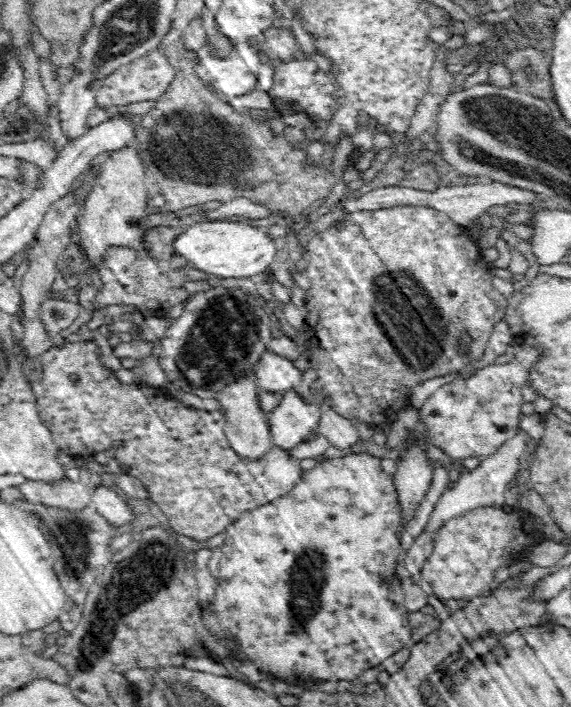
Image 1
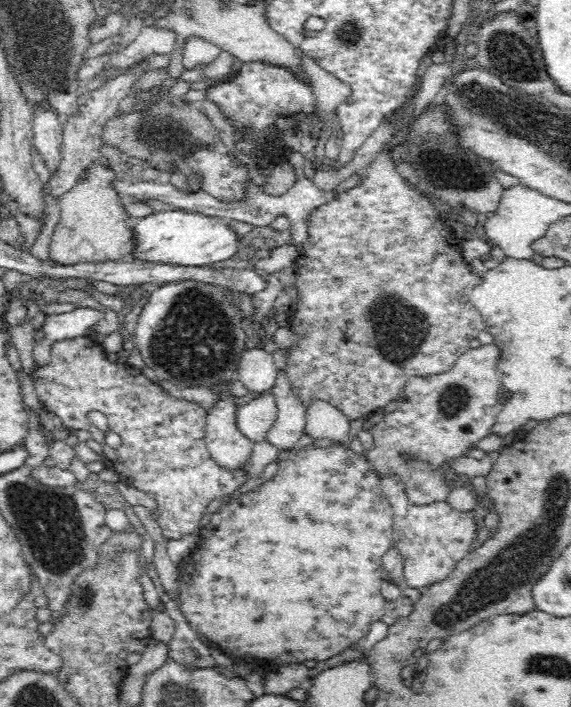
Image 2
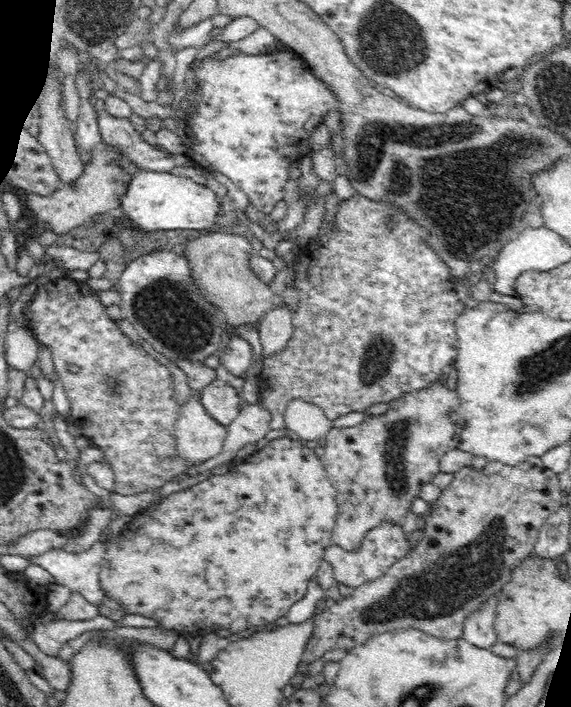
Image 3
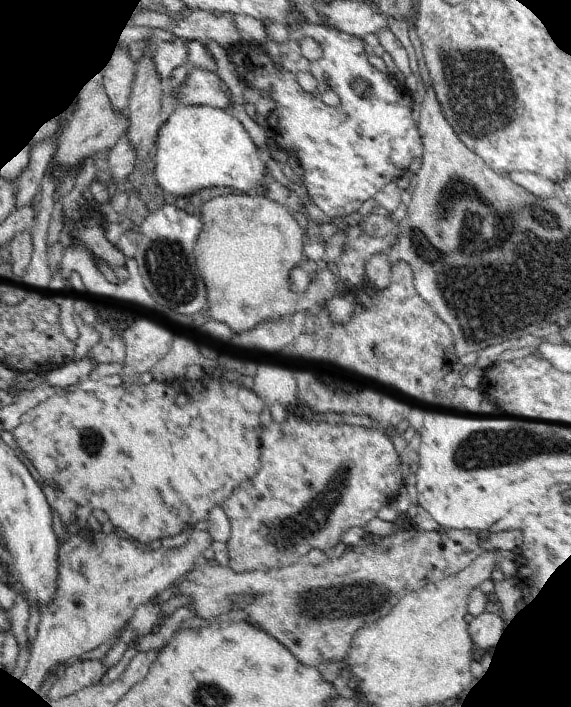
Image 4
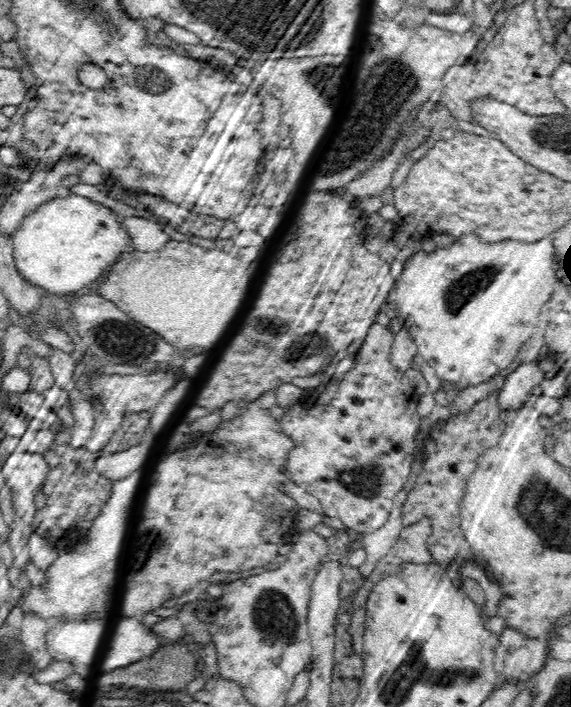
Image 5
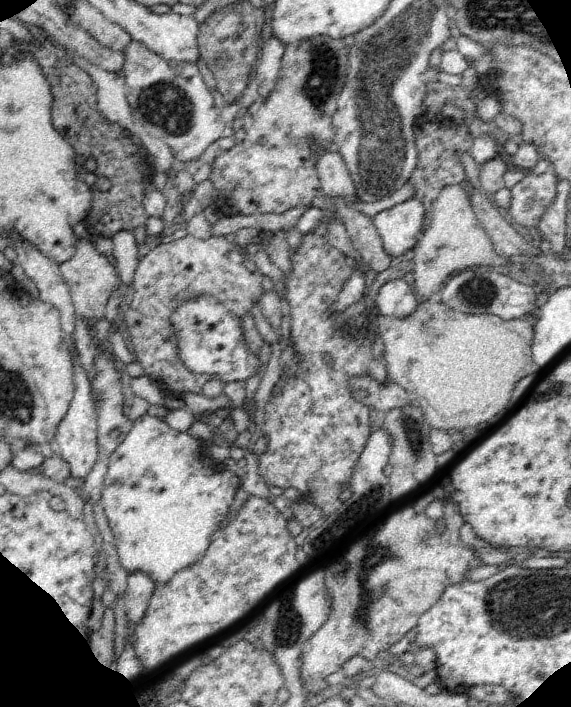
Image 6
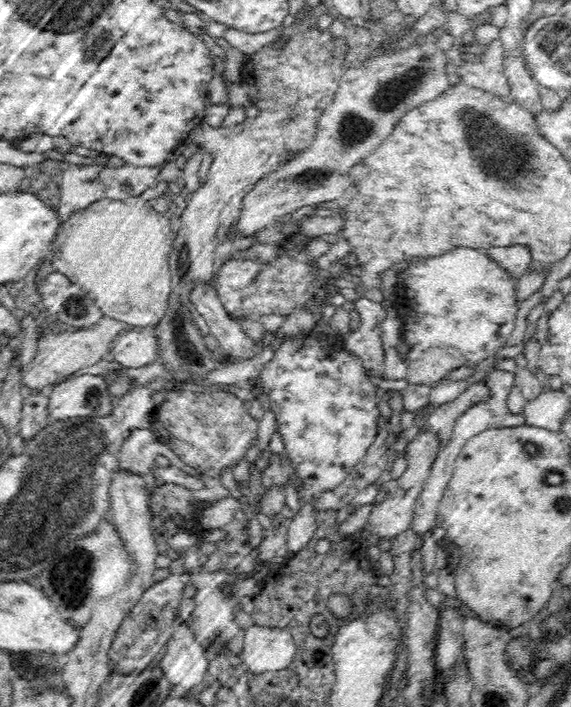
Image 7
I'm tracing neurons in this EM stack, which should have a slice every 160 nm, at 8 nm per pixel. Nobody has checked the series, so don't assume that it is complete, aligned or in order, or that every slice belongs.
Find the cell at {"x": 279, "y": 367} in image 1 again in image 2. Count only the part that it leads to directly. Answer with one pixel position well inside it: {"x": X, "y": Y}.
{"x": 256, "y": 371}

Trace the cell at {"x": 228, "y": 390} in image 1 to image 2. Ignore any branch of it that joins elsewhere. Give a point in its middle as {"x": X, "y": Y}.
{"x": 230, "y": 449}

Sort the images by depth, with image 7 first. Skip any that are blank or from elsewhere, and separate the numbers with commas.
7, 6, 5, 4, 3, 2, 1

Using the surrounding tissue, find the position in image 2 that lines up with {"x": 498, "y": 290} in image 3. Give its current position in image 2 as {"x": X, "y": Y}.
{"x": 480, "y": 244}

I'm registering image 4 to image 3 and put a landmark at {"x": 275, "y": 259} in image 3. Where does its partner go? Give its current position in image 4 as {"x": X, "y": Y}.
{"x": 318, "y": 284}

